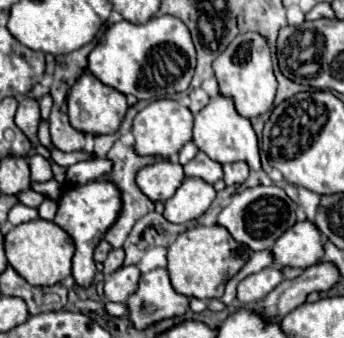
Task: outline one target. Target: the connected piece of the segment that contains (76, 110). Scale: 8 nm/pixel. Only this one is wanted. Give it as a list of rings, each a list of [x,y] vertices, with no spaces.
[[[84,72],[80,76],[80,80],[72,86],[70,94],[68,94],[68,116],[70,116],[70,124],[80,130],[80,132],[88,132],[88,134],[112,134],[118,130],[118,126],[124,120],[124,114],[128,110],[128,102],[124,98],[124,94],[120,94],[118,90],[102,84],[92,72]]]

